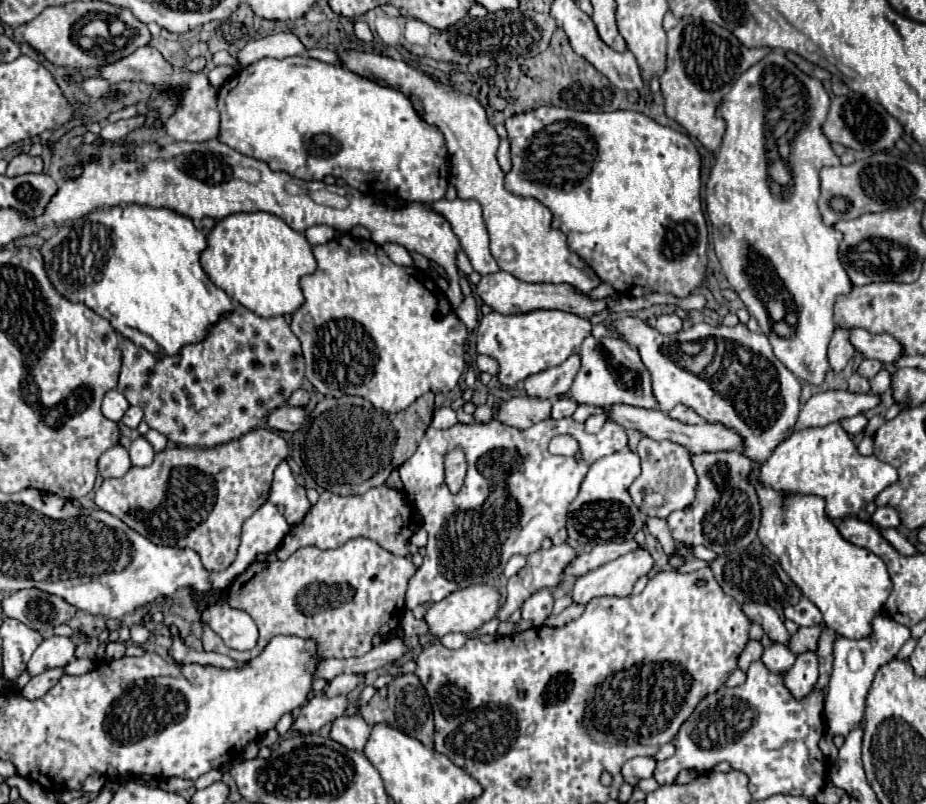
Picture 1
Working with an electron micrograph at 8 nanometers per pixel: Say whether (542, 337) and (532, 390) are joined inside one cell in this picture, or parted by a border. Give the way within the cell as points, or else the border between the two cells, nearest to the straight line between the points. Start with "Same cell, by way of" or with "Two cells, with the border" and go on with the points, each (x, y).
Two cells, with the border (522, 383), (530, 375), (536, 375), (536, 373), (541, 373), (546, 369), (558, 367), (558, 365), (562, 365), (572, 355), (579, 355)

